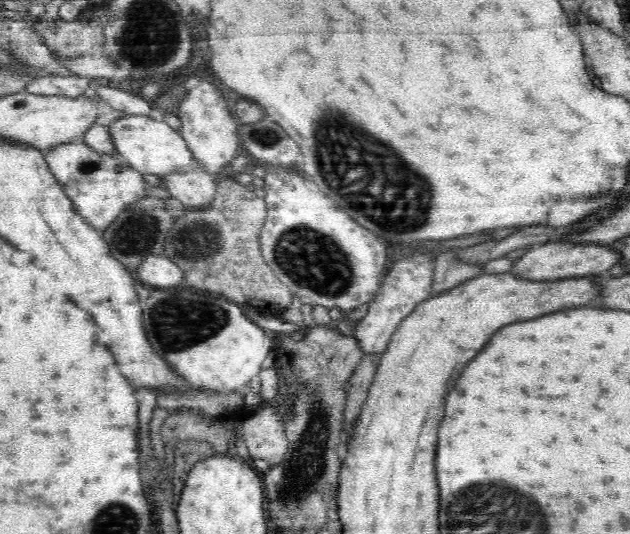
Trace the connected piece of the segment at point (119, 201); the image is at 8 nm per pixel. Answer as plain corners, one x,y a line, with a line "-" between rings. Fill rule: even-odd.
86,143
58,145
46,152
49,170
62,184
64,193
72,200
76,211
94,229
108,229
112,221
128,209
128,205
148,196
146,181
120,154
110,156
100,153

